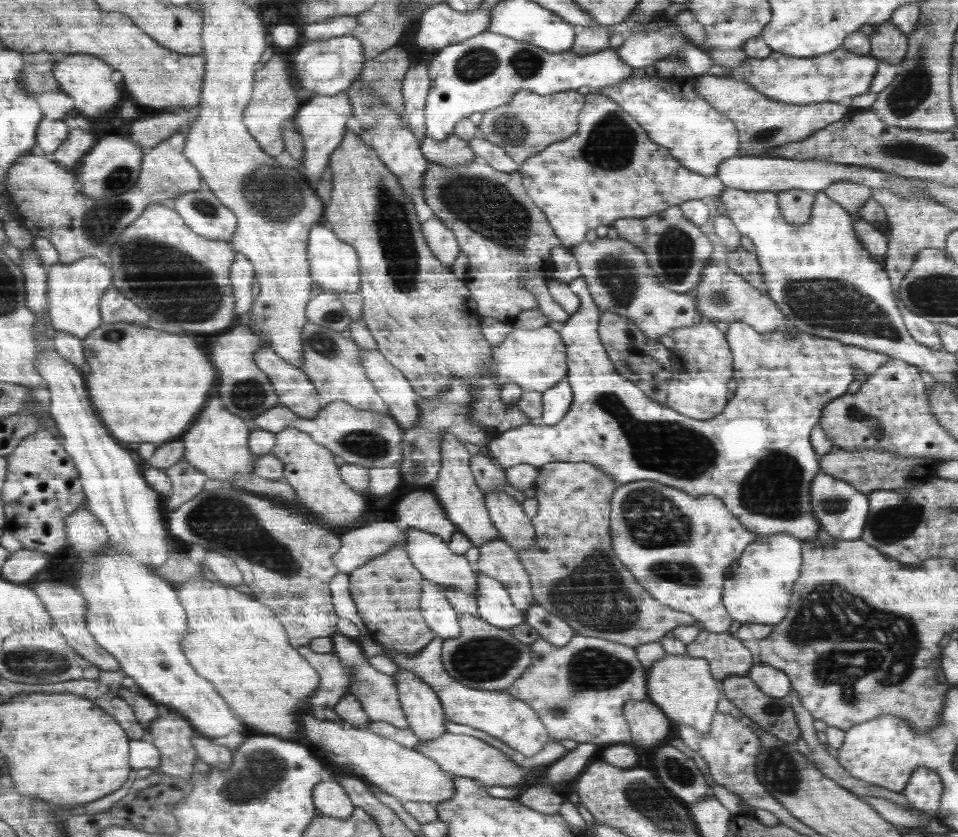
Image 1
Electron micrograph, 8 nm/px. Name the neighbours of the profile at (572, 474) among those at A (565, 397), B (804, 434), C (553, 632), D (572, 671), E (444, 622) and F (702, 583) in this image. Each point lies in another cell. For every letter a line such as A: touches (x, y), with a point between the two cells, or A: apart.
A: apart
B: touches (585, 463)
C: touches (556, 615)
D: touches (605, 638)
E: apart
F: touches (634, 574)

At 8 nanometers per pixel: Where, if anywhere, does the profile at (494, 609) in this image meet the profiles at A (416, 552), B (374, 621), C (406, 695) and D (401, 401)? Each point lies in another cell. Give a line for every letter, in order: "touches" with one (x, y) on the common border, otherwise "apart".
A: touches (477, 583)
B: apart
C: apart
D: apart

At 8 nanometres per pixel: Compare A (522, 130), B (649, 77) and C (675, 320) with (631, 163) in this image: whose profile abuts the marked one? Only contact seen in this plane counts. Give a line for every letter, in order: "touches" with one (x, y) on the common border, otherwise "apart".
A: touches (563, 139)
B: touches (667, 148)
C: touches (578, 244)

